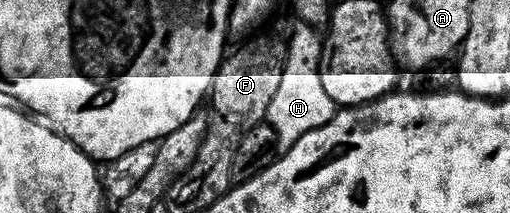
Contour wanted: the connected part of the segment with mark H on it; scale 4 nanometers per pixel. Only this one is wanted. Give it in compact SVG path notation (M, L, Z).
M296 25L295 35L290 35L287 48L287 63L281 76L281 88L277 88L277 96L273 96L273 104L269 104L266 125L277 132L277 144L280 151L286 152L301 140L301 136L309 136L309 132L317 132L317 128L325 128L335 119L337 107L325 92L325 84L321 73L321 59L325 54L325 42L319 39L320 31L316 27Z

